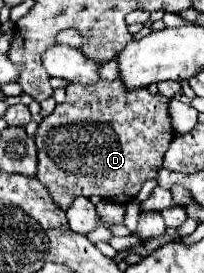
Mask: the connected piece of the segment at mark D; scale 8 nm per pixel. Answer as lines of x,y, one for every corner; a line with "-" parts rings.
100,79
94,85
70,83
66,87
66,101
56,105
54,113
44,117
38,125
36,177
40,177
40,181
50,189
56,205
60,205
62,209
68,209
78,195
98,195
112,203
130,203
138,195
144,181
156,179
172,137
174,131
168,121
168,99
160,93
152,95
148,89
124,91
124,85
118,79

